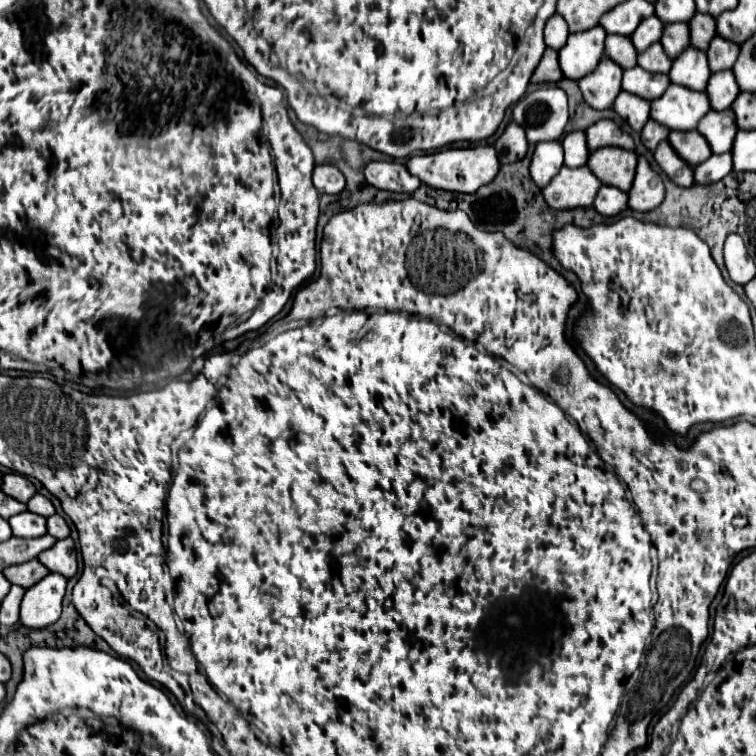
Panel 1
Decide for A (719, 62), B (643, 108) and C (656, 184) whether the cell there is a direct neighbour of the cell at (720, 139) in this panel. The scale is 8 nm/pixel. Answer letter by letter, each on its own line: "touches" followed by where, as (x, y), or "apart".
A: apart
B: apart
C: apart

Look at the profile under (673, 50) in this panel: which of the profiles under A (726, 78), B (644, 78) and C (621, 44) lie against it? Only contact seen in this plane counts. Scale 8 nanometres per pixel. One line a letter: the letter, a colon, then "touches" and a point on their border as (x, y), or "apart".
A: apart
B: apart
C: apart

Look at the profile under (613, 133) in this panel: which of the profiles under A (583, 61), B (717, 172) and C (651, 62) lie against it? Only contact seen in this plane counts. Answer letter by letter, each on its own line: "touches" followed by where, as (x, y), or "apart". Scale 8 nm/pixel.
A: apart
B: apart
C: apart

